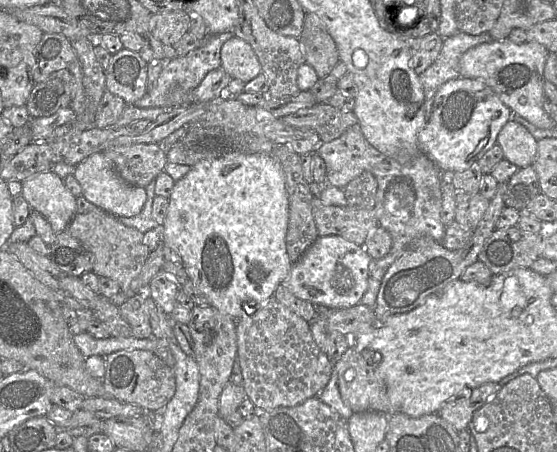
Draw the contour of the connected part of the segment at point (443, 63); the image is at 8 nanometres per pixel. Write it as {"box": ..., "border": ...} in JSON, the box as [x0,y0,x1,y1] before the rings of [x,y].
{"box":[419,32,492,122],"border":[[[462,32],[445,38],[439,56],[434,63],[419,76],[424,91],[424,115],[426,122],[432,112],[434,97],[447,81],[460,77],[459,62],[469,49],[492,41],[489,33],[471,36]]]}

